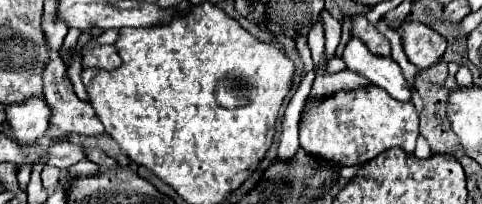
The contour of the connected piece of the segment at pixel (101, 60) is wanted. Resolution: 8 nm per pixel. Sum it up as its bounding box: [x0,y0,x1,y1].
[83,45,121,68]

